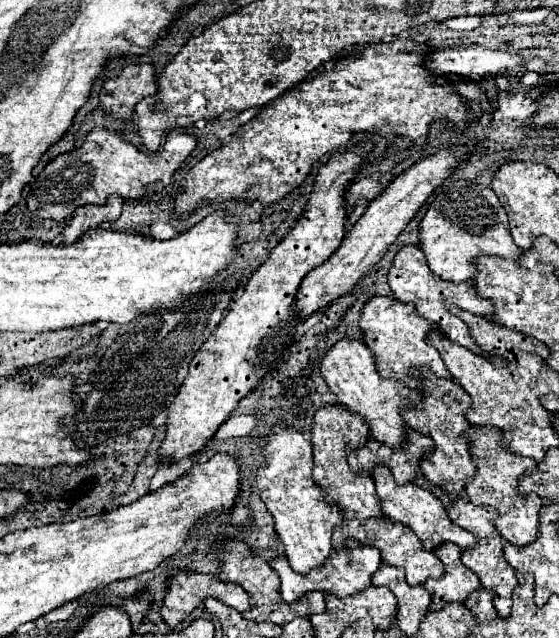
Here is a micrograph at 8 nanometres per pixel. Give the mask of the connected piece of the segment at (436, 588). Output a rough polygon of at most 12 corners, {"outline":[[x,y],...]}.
{"outline":[[444,542],[434,554],[444,564],[440,580],[424,582],[430,610],[464,602],[480,580],[462,564],[460,546]]}

